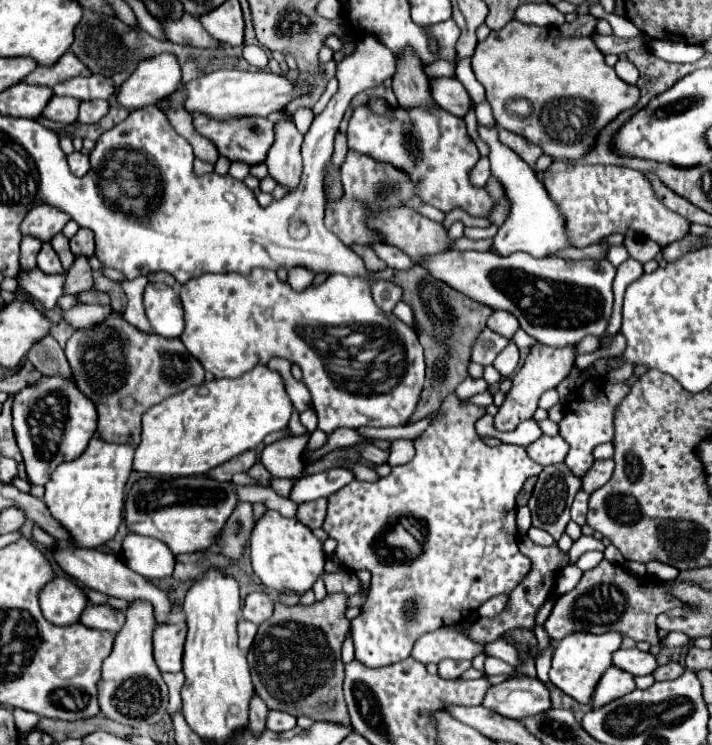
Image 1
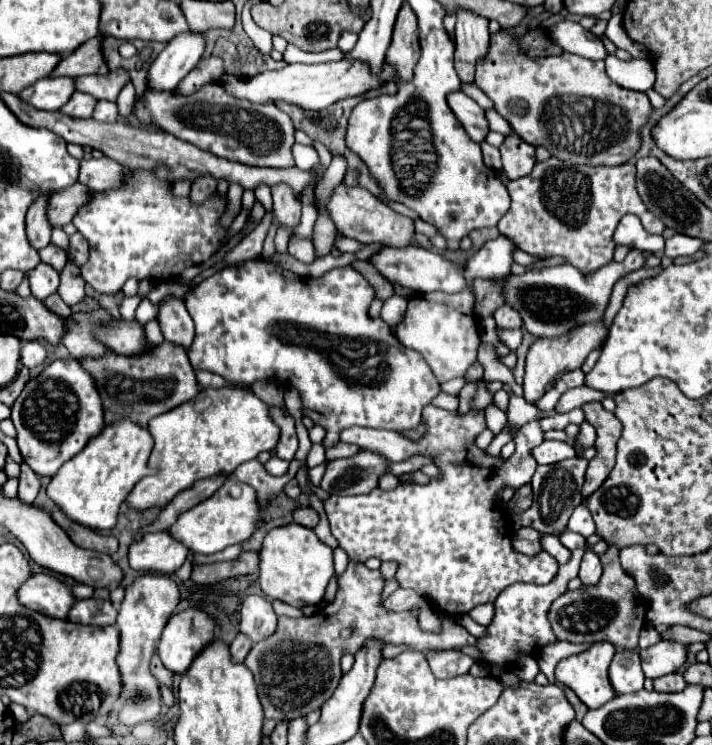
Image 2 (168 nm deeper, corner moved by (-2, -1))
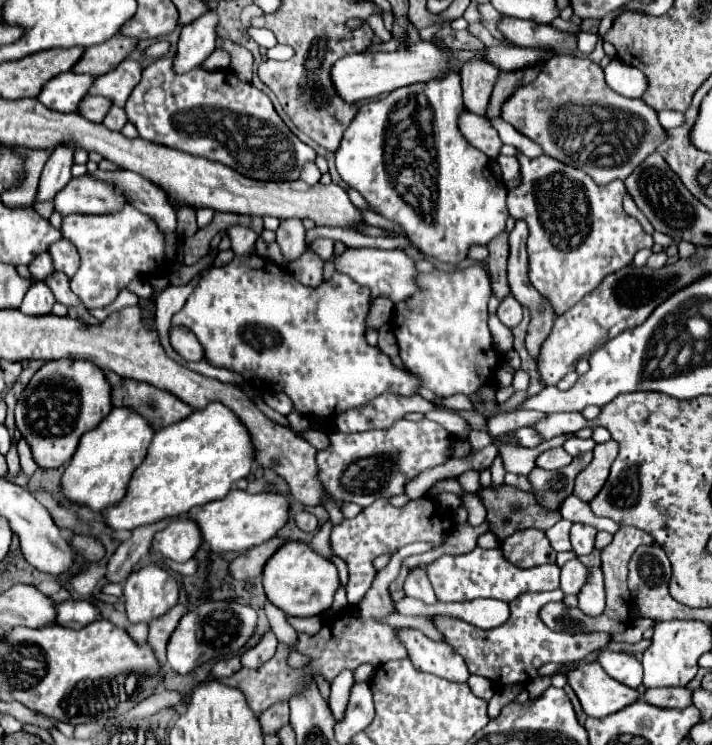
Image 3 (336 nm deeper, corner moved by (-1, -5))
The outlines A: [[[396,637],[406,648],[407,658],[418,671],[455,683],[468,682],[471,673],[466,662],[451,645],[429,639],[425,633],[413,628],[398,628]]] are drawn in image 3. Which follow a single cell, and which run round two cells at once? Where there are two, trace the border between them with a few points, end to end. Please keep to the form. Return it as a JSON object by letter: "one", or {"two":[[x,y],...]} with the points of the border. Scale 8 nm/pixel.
{"A":"one"}

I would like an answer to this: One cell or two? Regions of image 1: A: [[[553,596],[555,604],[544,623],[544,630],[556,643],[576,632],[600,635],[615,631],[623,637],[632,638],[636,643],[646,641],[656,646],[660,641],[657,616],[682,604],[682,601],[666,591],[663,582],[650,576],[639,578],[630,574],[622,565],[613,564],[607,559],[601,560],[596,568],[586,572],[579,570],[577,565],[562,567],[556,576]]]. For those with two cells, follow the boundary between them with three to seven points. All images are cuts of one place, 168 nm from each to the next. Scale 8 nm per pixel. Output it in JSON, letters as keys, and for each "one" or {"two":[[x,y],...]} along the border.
{"A":{"two":[[583,572],[571,589],[555,596]]}}

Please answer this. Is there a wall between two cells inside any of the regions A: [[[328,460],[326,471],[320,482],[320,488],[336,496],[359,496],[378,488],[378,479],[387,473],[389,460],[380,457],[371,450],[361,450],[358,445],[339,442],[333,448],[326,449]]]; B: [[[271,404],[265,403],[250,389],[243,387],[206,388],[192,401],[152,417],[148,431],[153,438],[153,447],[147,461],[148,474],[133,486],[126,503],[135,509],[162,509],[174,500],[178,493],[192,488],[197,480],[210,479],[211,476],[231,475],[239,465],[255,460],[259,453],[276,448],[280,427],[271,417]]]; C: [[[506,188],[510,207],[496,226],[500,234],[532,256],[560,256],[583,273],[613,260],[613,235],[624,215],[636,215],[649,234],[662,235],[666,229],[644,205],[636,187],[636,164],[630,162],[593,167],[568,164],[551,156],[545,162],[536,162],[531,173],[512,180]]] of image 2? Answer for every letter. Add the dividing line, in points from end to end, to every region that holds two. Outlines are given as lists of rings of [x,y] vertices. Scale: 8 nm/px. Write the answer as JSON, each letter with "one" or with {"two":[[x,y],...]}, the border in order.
{"A":{"two":[[361,451],[352,456],[328,461]]},"B":"one","C":"one"}

